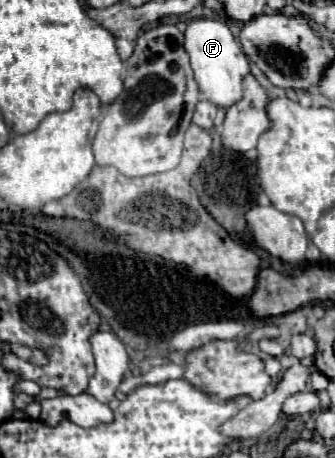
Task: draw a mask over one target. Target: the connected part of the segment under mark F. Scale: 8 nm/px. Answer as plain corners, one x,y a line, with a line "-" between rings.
191,20
185,30
185,52
191,58
191,68
195,72
195,80
205,100
221,108
229,108
241,98
241,80
245,74
249,74
249,62
223,20

